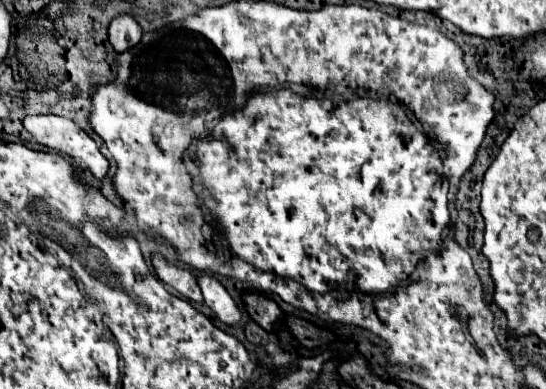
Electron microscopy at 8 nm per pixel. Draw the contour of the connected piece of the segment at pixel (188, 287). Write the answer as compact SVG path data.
M152 253L152 265L154 265L154 271L156 275L170 287L174 287L178 293L182 293L186 299L190 301L196 301L196 303L202 303L202 293L200 293L200 287L194 279L194 275L188 271L188 269L182 269L182 267L176 267L172 265L166 257L162 257L160 253Z

